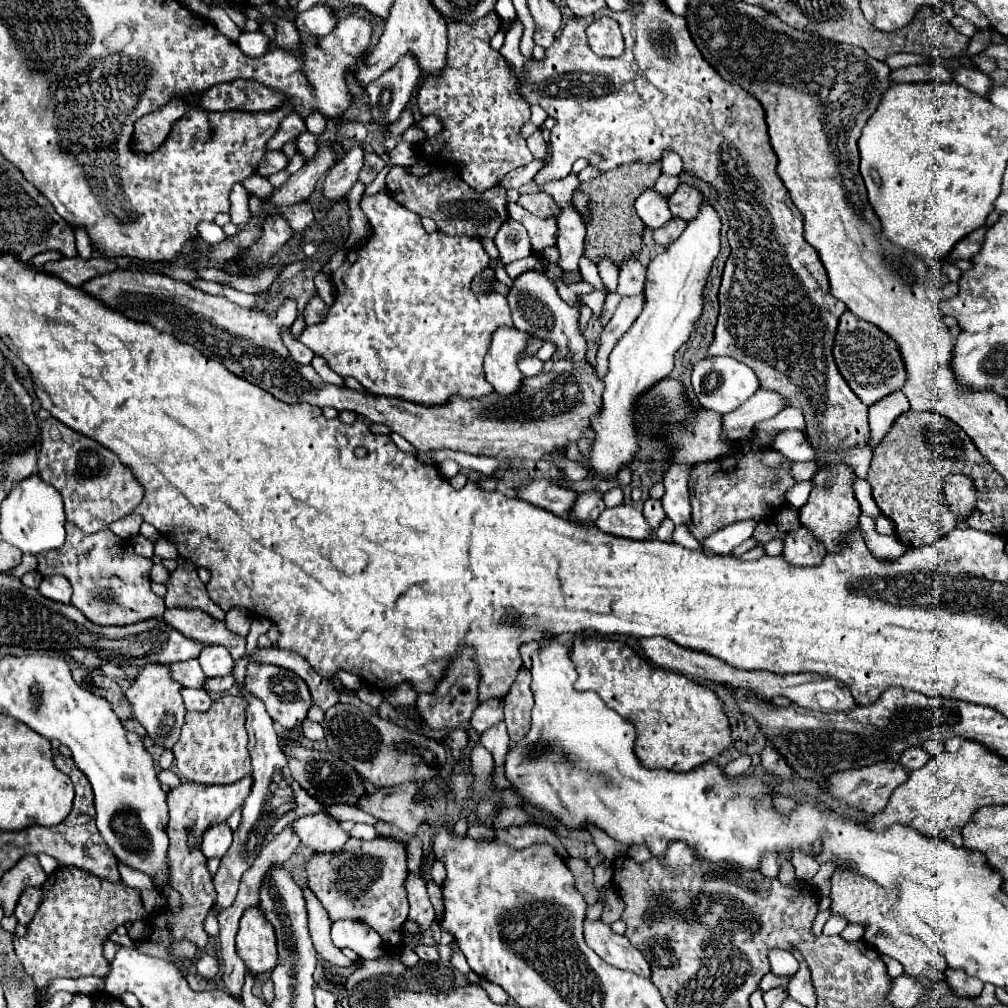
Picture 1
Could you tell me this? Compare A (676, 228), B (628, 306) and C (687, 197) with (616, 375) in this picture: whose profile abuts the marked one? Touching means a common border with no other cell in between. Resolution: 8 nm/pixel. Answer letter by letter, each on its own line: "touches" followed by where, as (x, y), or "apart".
A: touches (678, 237)
B: touches (624, 333)
C: touches (697, 214)

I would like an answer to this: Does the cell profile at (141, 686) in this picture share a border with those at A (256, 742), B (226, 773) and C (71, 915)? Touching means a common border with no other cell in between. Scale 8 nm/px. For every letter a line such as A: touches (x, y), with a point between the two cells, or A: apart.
A: apart
B: touches (180, 729)
C: apart

